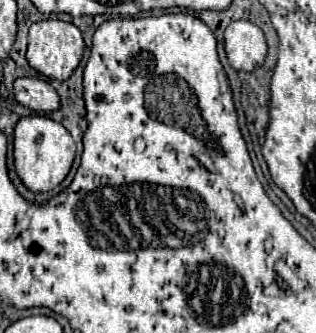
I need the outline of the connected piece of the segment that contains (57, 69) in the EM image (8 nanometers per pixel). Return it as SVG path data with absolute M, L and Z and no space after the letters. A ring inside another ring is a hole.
M42 20L30 26L26 58L28 58L28 64L46 78L68 80L74 68L80 64L82 52L84 52L84 38L74 24L62 22L62 20Z

